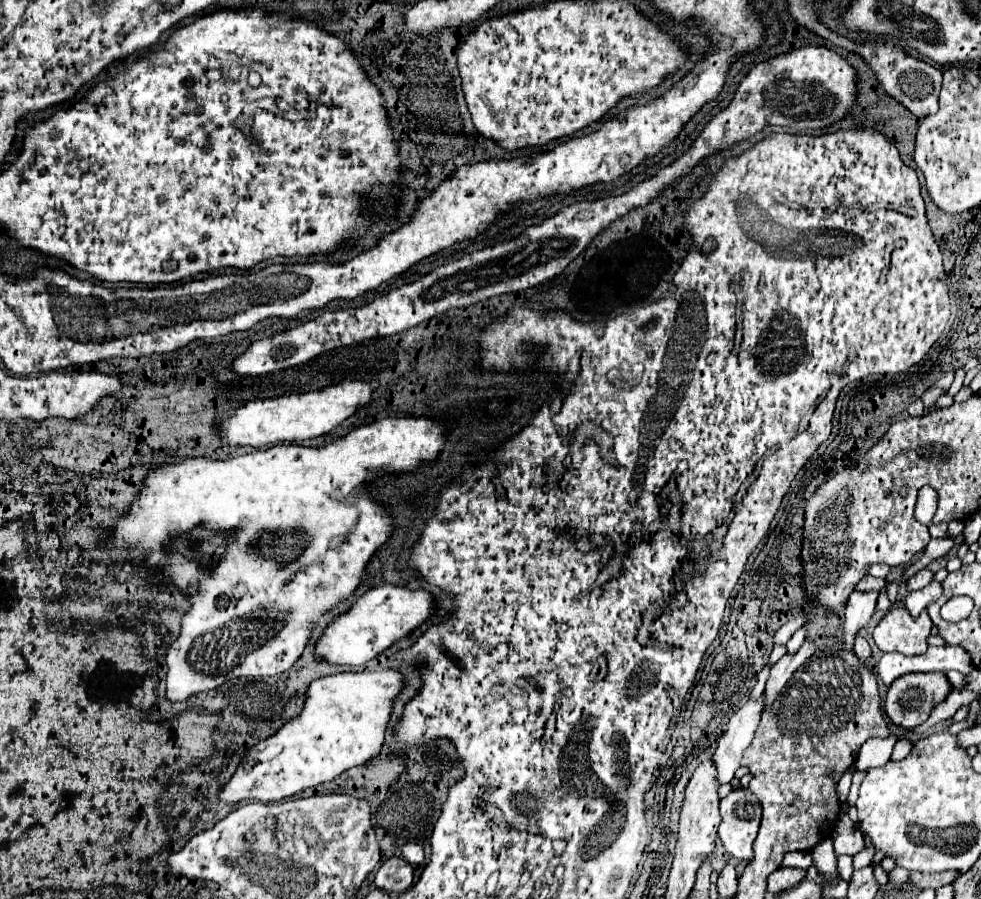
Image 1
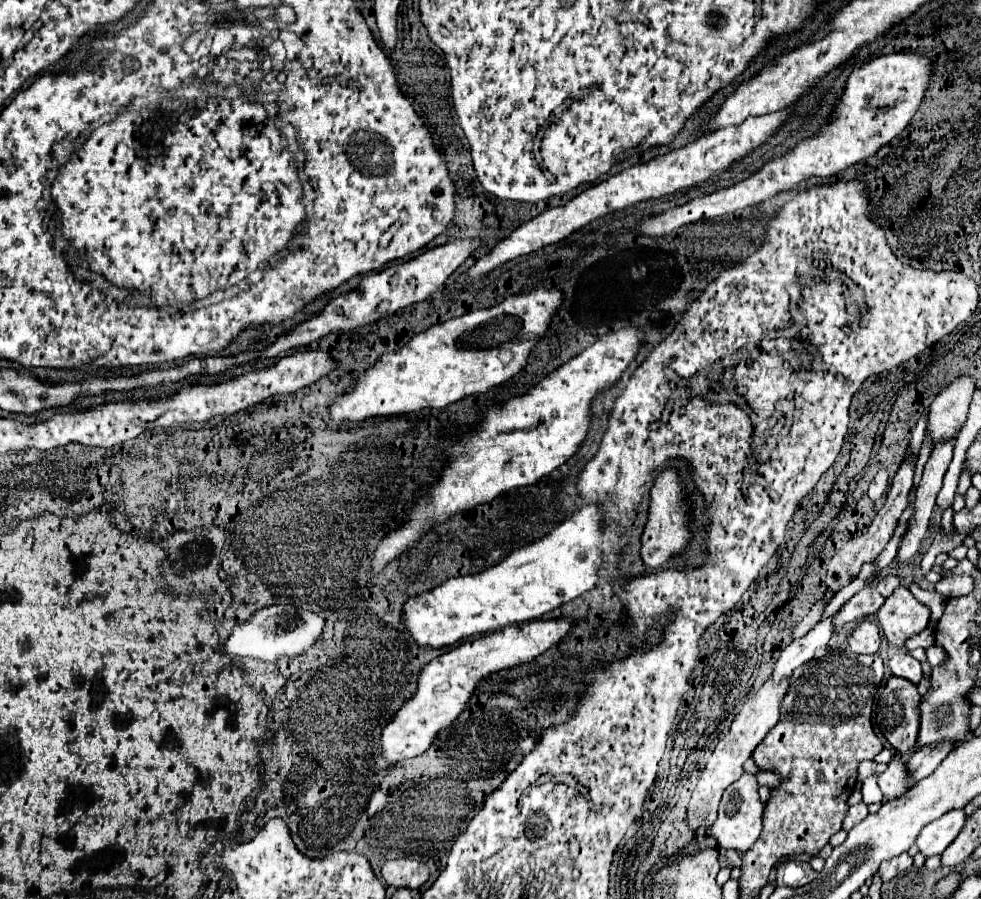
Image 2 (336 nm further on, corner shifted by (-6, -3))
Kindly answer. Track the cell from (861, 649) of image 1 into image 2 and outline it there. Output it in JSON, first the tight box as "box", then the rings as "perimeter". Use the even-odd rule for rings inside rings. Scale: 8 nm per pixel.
{"box":[848,620,880,654],"perimeter":[[[864,620],[856,626],[848,638],[848,646],[854,654],[876,654],[880,648],[880,628],[874,620]]]}

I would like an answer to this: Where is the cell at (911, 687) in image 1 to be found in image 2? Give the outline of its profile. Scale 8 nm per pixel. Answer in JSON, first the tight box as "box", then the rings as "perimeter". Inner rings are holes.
{"box":[876,678,920,754],"perimeter":[[[888,678],[876,708],[876,724],[892,748],[900,754],[914,750],[920,728],[920,694],[902,678]]]}

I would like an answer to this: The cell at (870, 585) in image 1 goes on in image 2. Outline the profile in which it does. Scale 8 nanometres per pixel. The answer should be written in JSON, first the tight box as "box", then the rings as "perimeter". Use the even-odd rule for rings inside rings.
{"box":[876,576,900,598],"perimeter":[[[884,576],[884,578],[878,580],[876,590],[878,590],[884,598],[888,598],[888,596],[898,588],[898,586],[900,586],[900,580],[898,580],[896,576]]]}

